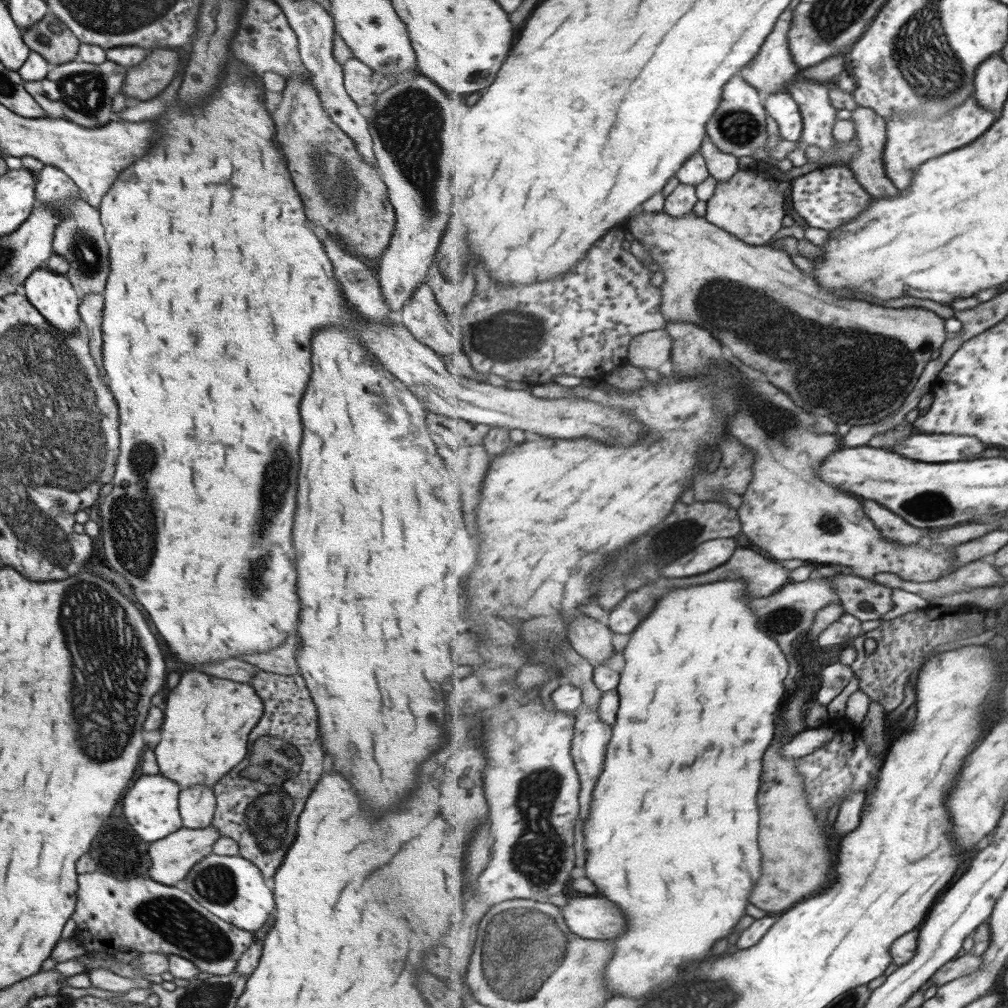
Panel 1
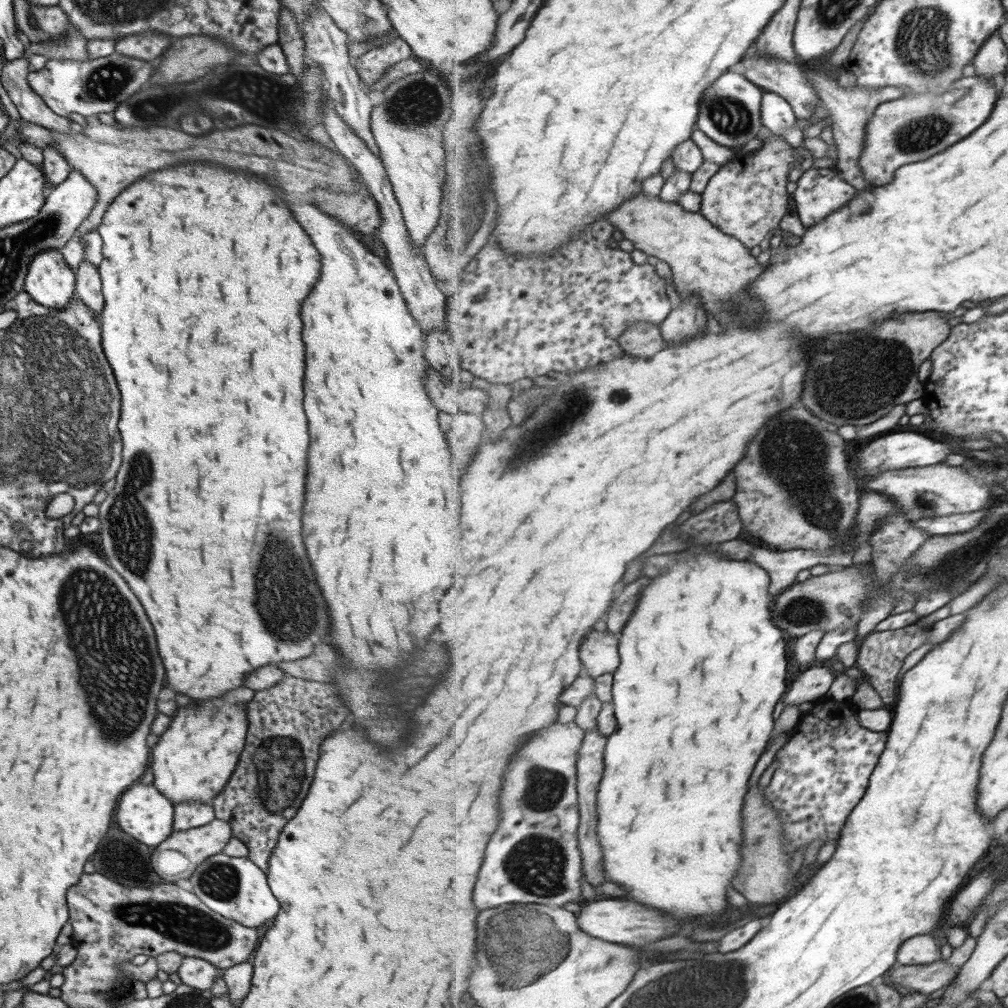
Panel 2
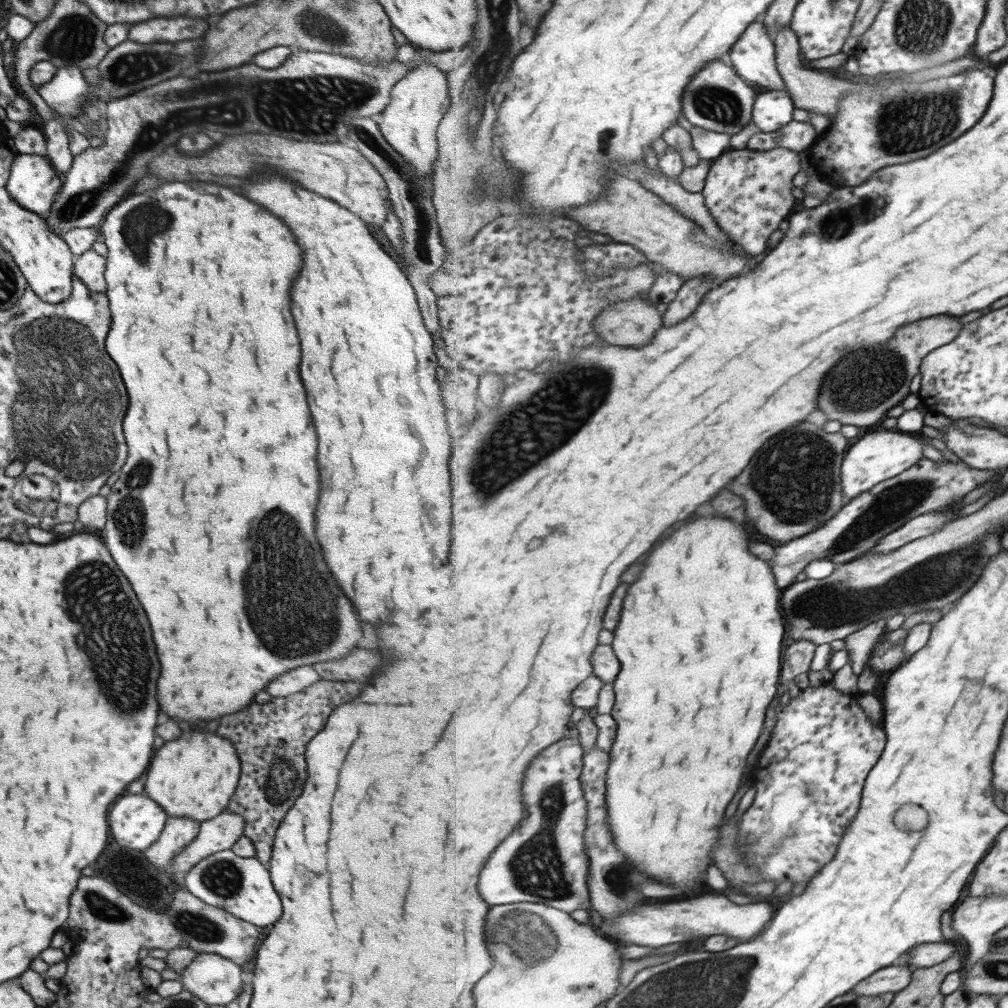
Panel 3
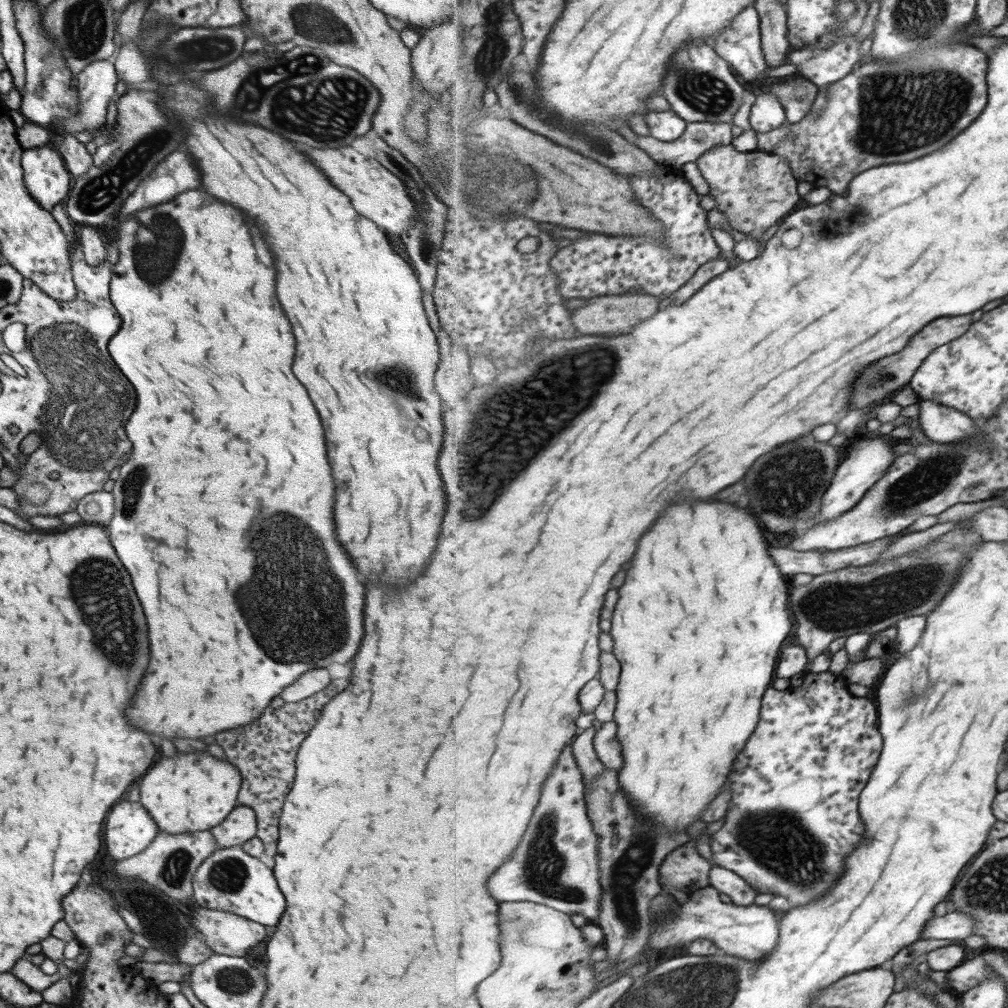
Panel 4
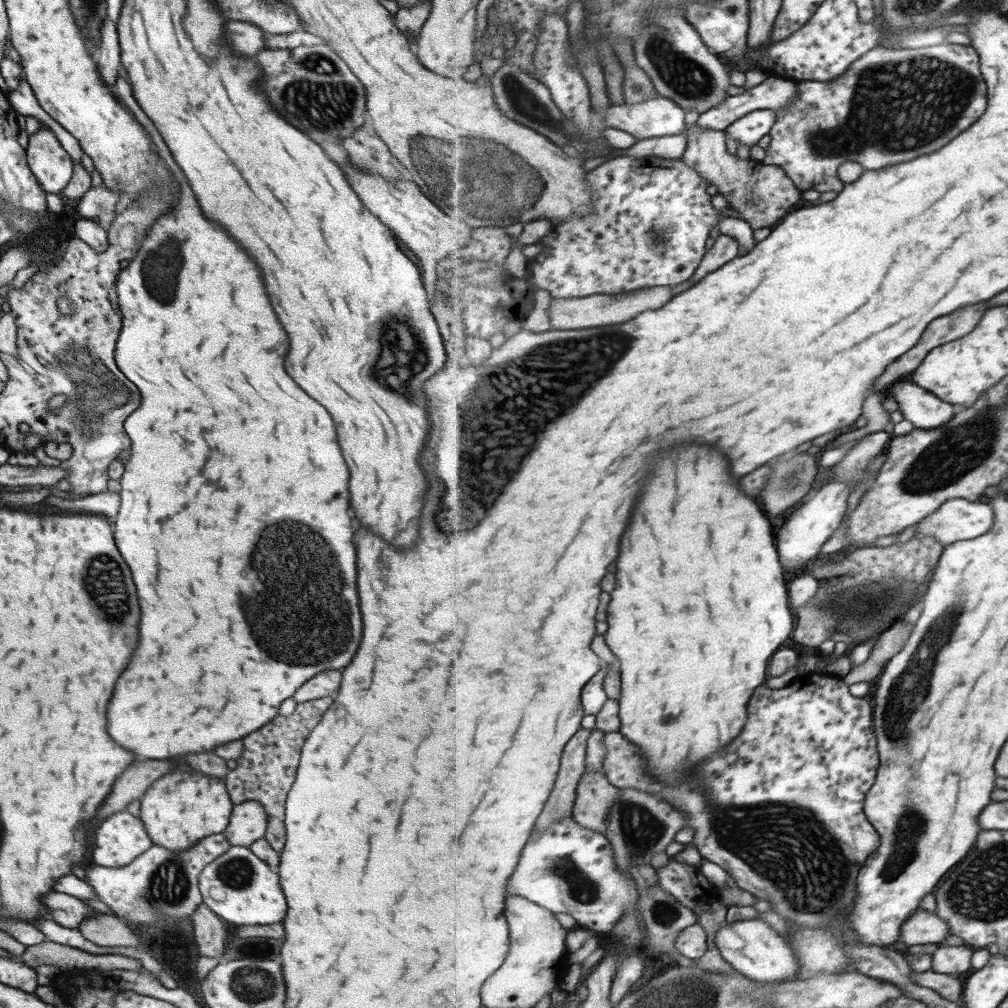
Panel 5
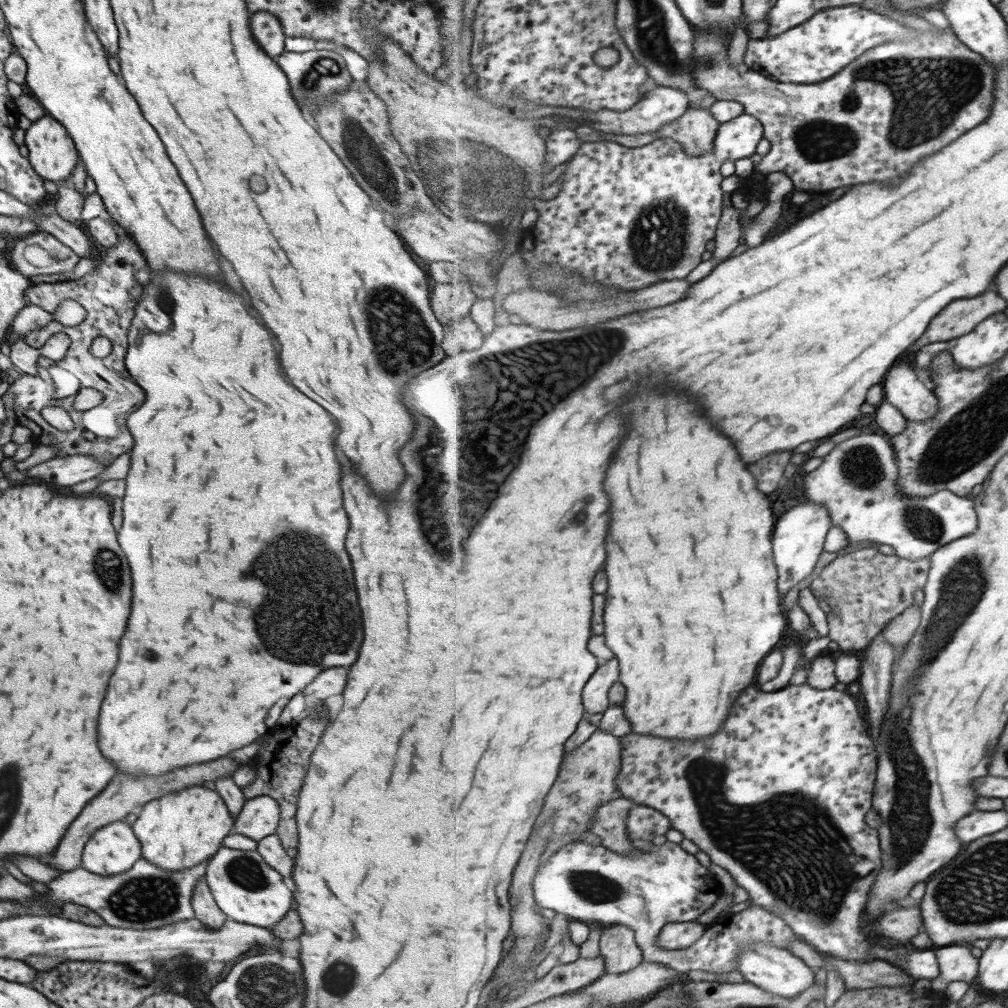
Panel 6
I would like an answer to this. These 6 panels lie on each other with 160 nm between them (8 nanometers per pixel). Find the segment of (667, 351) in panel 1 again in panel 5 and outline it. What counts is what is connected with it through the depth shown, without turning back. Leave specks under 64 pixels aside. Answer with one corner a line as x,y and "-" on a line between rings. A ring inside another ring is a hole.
657,286
640,289
635,292
615,295
593,295
575,299
552,299
548,308
550,327
555,330
577,330
597,328
599,326
625,324
635,318
639,312
665,306
673,299
673,290
669,286

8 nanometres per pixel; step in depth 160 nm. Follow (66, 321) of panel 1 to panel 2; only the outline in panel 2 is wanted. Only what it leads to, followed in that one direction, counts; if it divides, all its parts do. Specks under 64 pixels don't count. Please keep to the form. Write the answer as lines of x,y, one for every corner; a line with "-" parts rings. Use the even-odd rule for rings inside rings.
40,250
31,257
23,282
23,292
48,309
62,309
74,297
74,272
67,268
59,250

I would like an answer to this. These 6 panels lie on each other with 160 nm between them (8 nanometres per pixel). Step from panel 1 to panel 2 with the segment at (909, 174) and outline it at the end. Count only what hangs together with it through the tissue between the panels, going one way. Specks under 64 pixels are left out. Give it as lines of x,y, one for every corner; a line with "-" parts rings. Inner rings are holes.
975,74
955,81
953,90
947,90
947,94
921,93
880,104
870,118
866,148
859,164
865,177
877,187
889,184
902,166
934,157
981,129
999,100
998,83

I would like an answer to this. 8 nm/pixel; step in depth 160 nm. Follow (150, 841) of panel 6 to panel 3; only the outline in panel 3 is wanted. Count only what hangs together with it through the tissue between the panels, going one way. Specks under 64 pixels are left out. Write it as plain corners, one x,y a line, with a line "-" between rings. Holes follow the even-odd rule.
183,732
175,742
165,742
151,758
143,793
163,808
167,817
195,819
199,824
225,812
237,787
240,763
233,743
209,732

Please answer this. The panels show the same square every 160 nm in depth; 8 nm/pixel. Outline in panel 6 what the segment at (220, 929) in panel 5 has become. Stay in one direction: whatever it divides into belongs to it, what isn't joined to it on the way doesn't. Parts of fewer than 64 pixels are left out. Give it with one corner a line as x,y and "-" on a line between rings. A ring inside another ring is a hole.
204,877
197,882
197,886
192,891
190,905
192,906
194,917
209,928
217,930
227,918
226,914
219,910
213,900

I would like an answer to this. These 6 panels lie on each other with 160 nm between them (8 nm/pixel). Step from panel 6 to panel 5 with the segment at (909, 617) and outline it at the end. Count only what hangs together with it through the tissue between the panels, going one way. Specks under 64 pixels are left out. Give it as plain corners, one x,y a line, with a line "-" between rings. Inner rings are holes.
905,618
893,622
883,633
878,636
870,657
859,666
852,668
852,671
842,677
845,684
857,684
866,682
881,676
885,665
903,650
906,642
910,639
914,624
909,624

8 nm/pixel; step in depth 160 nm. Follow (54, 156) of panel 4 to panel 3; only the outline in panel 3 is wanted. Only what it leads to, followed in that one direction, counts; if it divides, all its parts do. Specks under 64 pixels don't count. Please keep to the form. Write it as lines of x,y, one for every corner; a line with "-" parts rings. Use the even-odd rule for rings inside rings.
15,154
6,189
20,207
41,216
50,210
61,183
61,176
45,156

